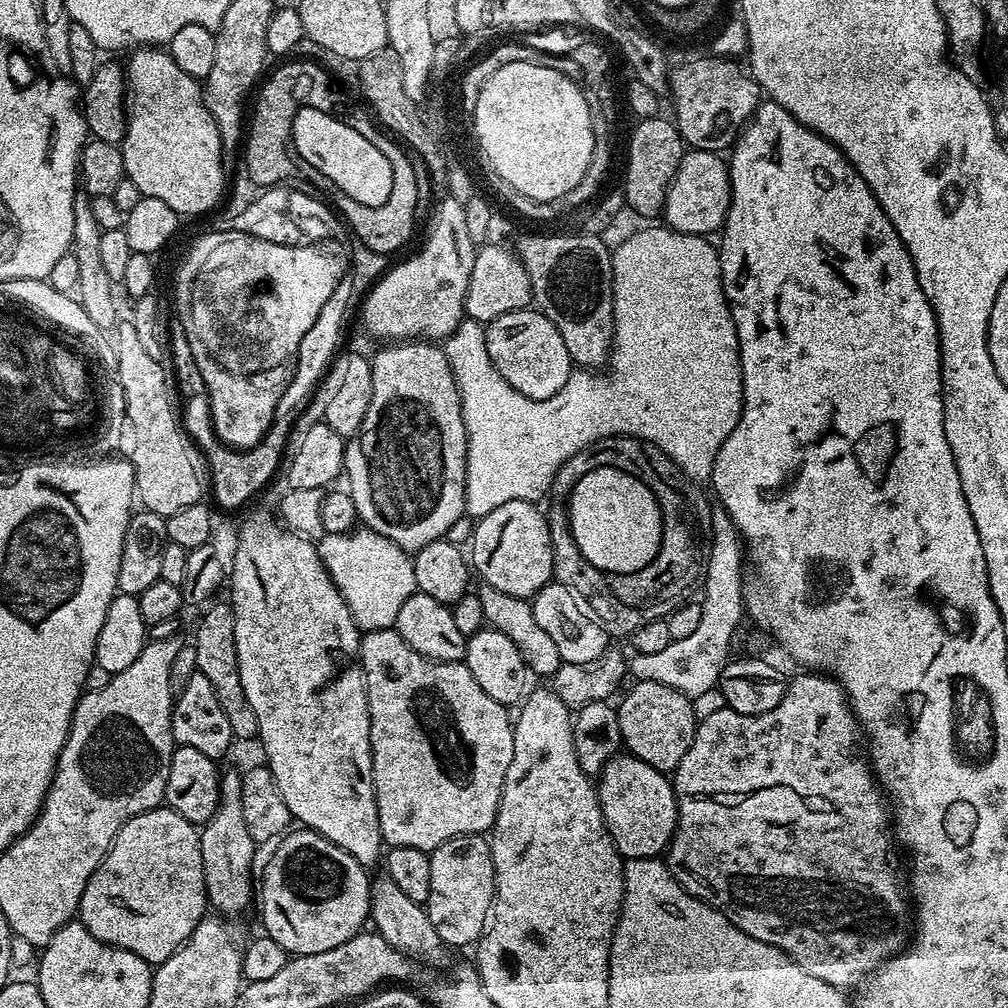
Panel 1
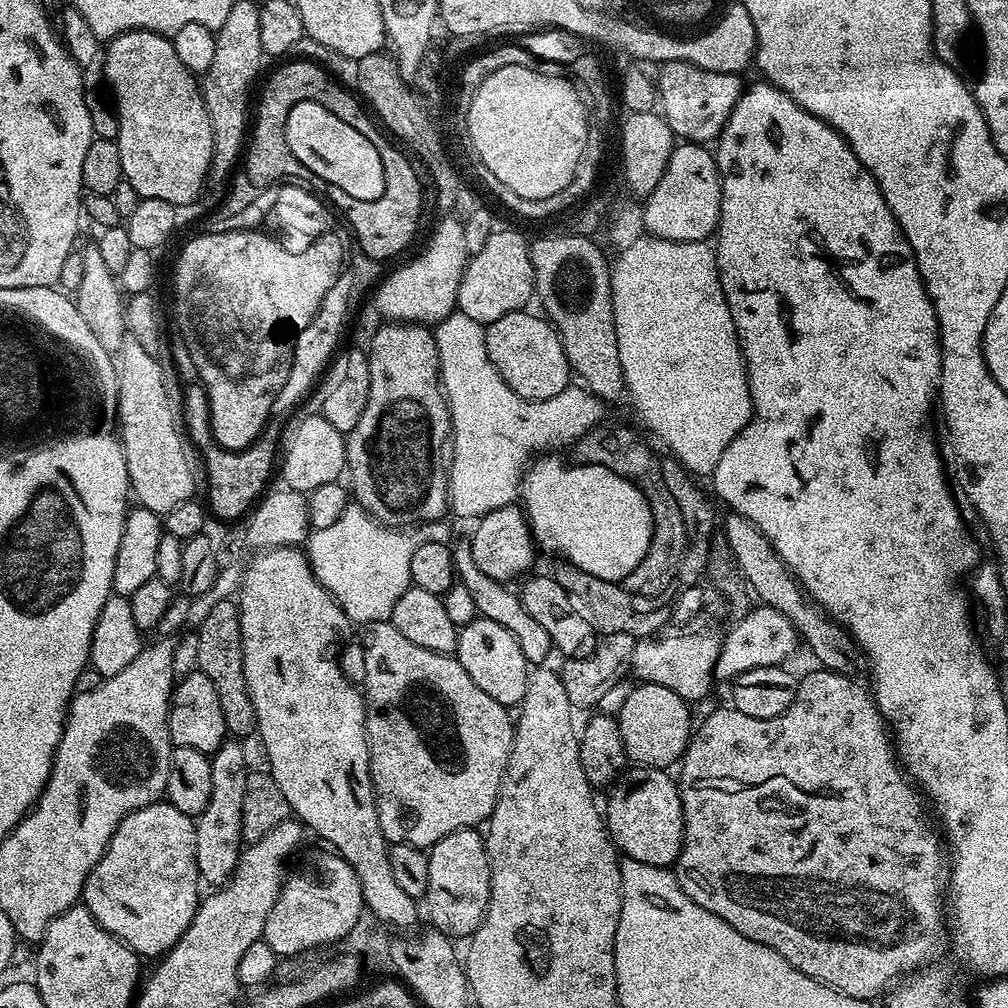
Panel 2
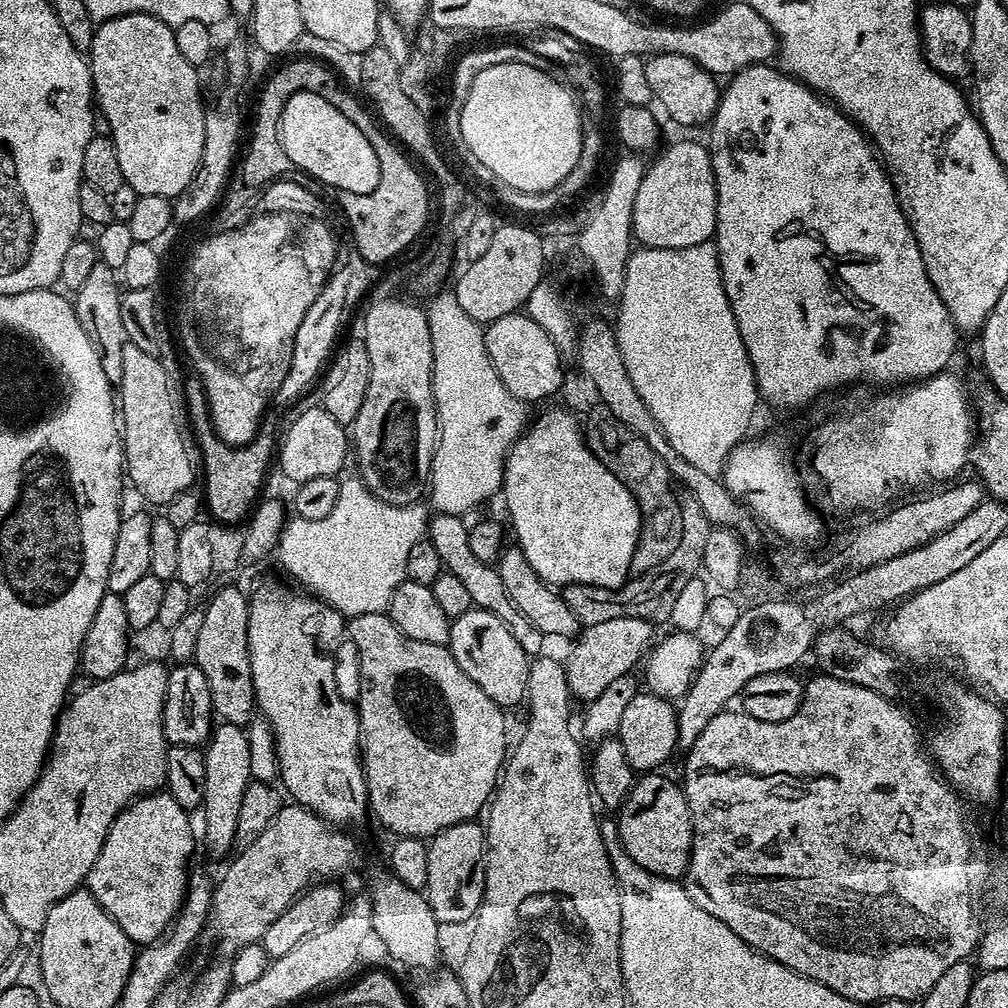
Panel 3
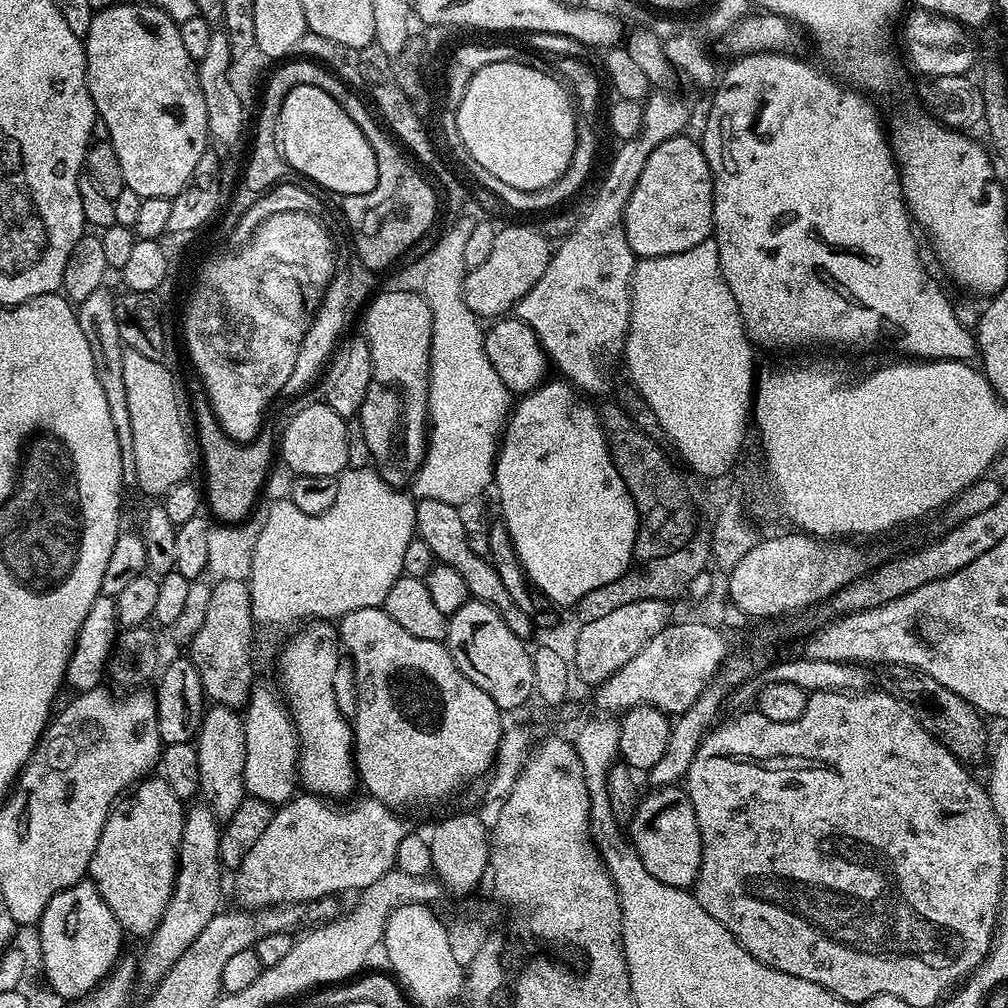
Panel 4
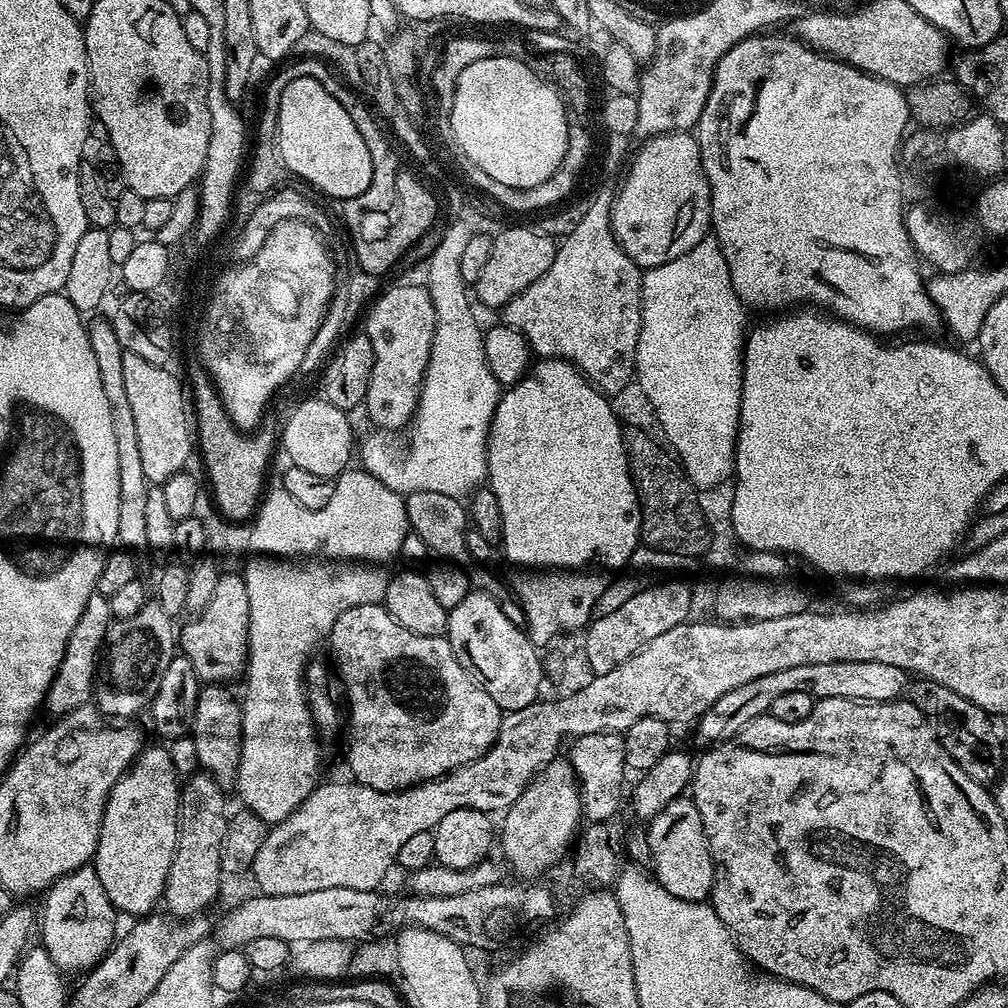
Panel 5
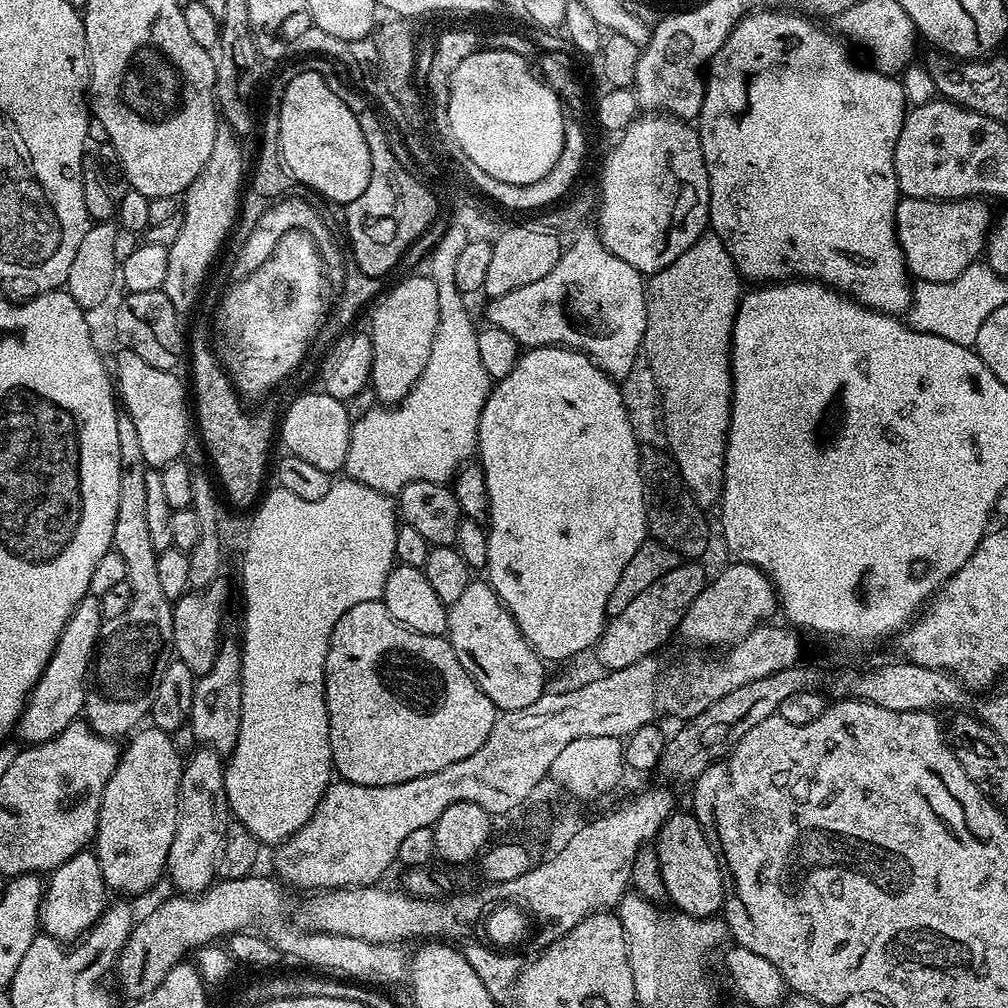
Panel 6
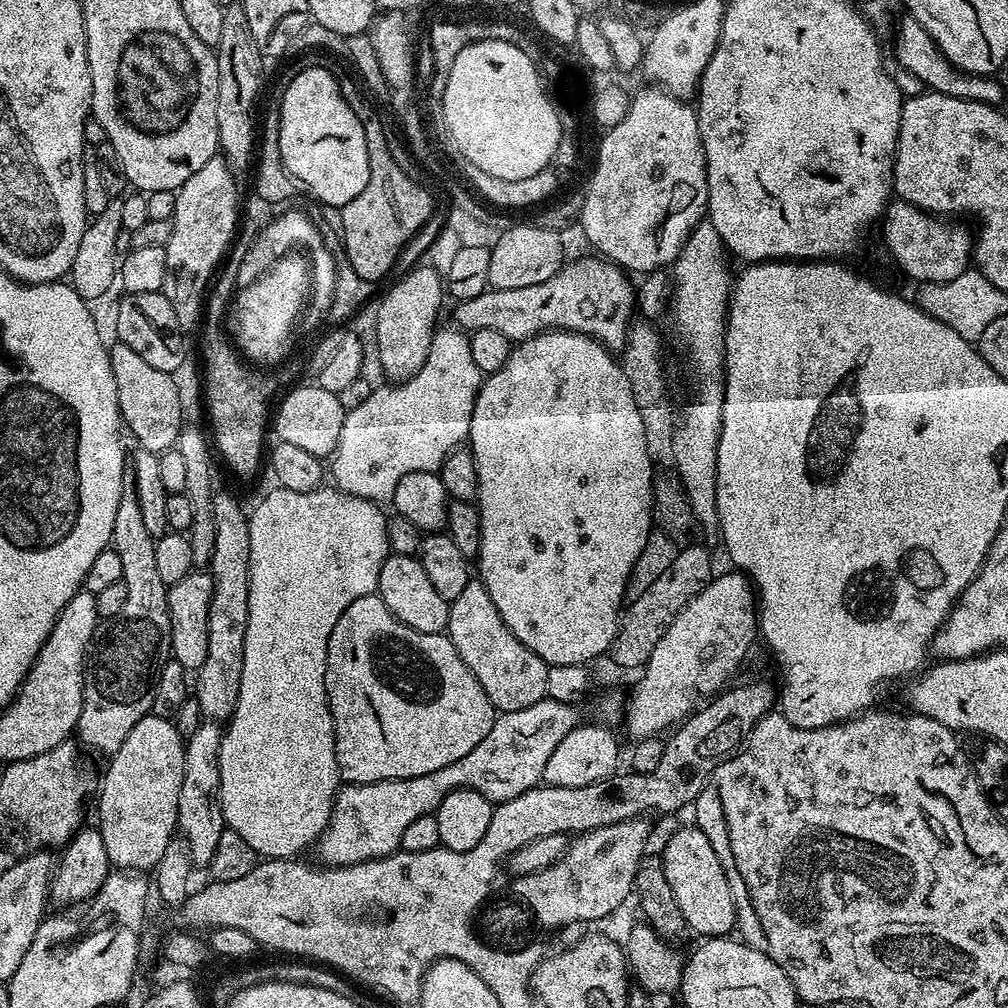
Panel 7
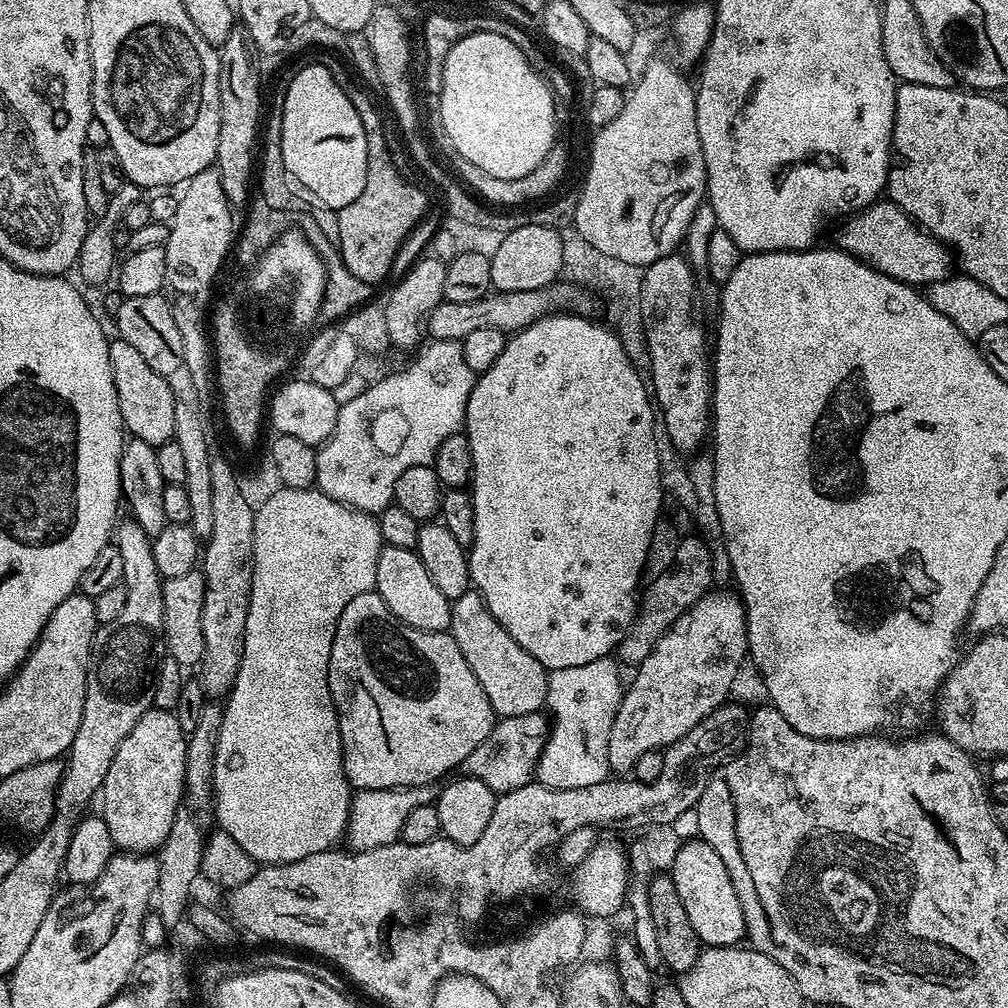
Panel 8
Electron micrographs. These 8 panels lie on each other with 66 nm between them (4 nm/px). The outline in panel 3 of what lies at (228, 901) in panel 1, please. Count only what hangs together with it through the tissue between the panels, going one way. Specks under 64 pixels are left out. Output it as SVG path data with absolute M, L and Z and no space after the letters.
M217 723L203 753L206 766L206 790L202 805L204 844L214 855L227 857L236 842L238 809L242 807L242 794L246 794L246 786L254 779L250 770L250 742L247 731L233 724Z

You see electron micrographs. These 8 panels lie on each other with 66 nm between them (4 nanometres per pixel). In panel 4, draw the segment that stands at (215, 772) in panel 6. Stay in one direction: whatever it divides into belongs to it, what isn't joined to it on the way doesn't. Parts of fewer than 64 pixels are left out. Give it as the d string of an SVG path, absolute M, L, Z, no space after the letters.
M193 803L191 807L185 811L184 829L182 830L182 838L180 839L180 855L176 857L176 881L172 887L170 902L162 914L160 925L153 930L151 936L147 937L147 940L143 943L145 944L144 950L141 956L138 956L136 960L136 984L138 985L139 991L141 988L144 994L151 993L152 989L162 982L162 978L166 978L166 974L170 974L170 966L174 966L174 962L178 962L178 958L182 958L182 954L186 954L186 950L190 950L194 938L198 938L198 934L202 934L202 930L206 930L206 922L210 922L210 918L214 918L216 913L221 911L221 831L222 828L218 823L218 817L212 812L212 809L208 807L207 803Z

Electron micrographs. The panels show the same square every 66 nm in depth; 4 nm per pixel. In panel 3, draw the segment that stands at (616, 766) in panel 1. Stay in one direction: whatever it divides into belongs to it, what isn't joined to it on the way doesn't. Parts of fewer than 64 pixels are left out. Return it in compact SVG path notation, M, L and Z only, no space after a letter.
M644 774L633 783L618 810L618 831L620 841L638 862L650 874L664 876L667 880L679 881L688 870L692 853L692 815L690 806L684 797L683 787L660 774Z

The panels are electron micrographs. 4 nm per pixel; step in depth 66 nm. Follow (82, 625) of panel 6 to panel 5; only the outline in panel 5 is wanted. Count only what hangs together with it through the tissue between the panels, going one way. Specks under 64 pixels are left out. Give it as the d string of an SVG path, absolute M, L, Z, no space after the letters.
M97 592L92 593L86 602L82 617L71 631L66 650L63 652L62 662L59 663L59 668L55 672L54 682L48 687L45 696L45 709L48 708L49 712L54 714L53 717L59 718L91 701L95 689L99 654L103 649L106 630L111 621L107 597Z

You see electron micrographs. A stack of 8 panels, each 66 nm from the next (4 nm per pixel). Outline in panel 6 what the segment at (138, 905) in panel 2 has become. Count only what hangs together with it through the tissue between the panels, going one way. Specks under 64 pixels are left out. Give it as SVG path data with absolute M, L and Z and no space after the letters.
M144 727L127 741L128 745L123 745L120 761L114 766L114 774L110 774L110 782L106 782L106 790L100 803L94 851L98 866L102 866L102 878L113 893L144 892L147 888L154 887L160 876L162 880L165 875L170 846L174 842L178 786L182 778L184 760L169 733L160 728Z

